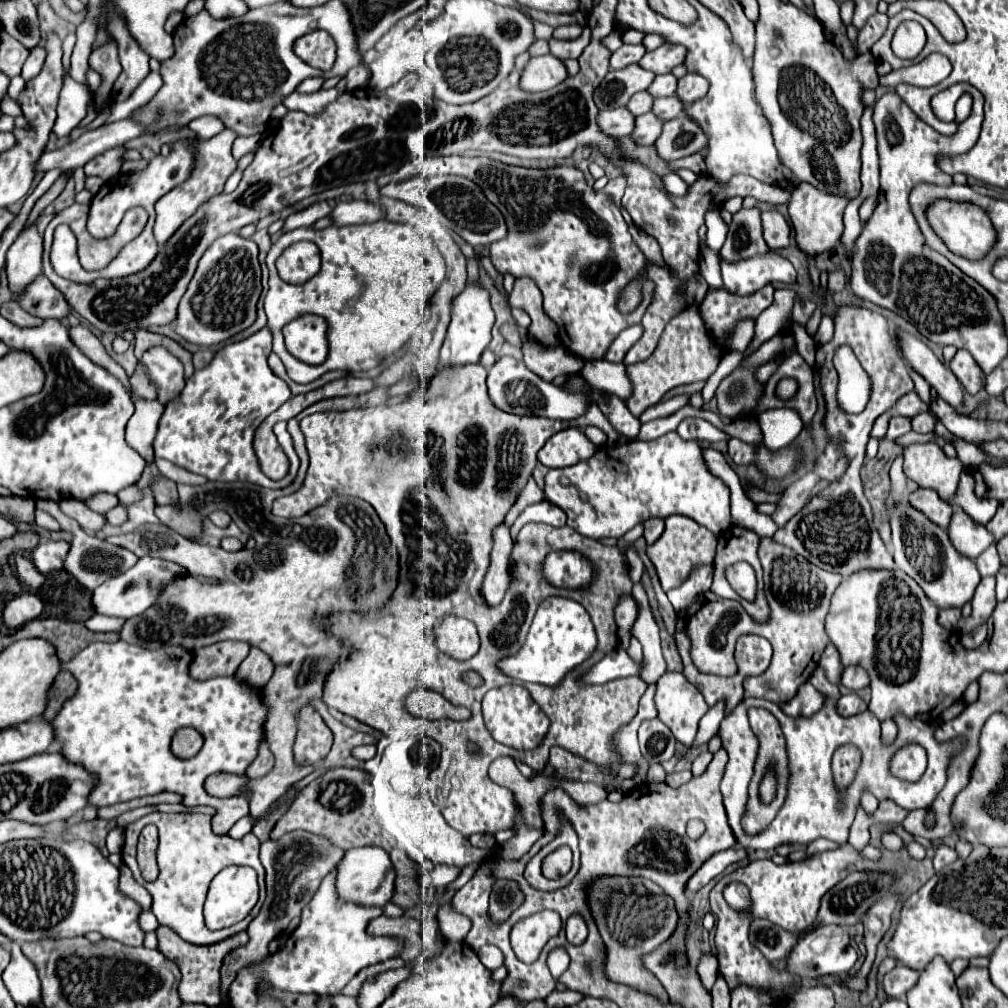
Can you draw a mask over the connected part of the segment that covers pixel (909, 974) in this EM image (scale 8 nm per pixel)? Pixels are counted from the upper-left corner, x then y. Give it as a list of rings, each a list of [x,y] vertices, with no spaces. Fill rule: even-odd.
[[[897,964],[889,974],[883,976],[883,986],[891,998],[903,998],[905,992],[911,990],[911,986],[915,986],[917,978],[917,970],[909,970],[907,966]]]

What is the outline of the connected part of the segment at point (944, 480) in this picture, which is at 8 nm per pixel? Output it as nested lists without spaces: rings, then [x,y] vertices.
[[[937,442],[909,444],[903,450],[905,464],[903,472],[915,480],[921,488],[933,488],[943,500],[949,500],[959,484],[961,472],[965,470],[959,458],[947,458]]]

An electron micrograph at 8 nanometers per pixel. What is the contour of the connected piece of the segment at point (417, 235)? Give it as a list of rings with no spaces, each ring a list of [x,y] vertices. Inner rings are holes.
[[[380,197],[376,202],[378,204],[381,204],[381,206],[383,206],[383,204],[391,204],[391,206],[409,206],[405,214],[401,212],[401,216],[403,216],[405,220],[409,220],[409,222],[399,222],[404,224],[397,224],[397,222],[389,222],[389,220],[379,220],[379,222],[373,222],[373,224],[357,224],[357,226],[329,226],[329,228],[325,228],[325,230],[315,230],[315,228],[297,228],[297,230],[293,230],[293,232],[287,232],[287,234],[283,234],[283,236],[281,236],[281,238],[279,238],[279,240],[277,240],[277,242],[275,242],[273,246],[271,246],[271,250],[269,250],[269,254],[267,254],[267,268],[269,268],[269,292],[267,292],[267,296],[265,296],[265,314],[267,314],[267,326],[269,326],[269,330],[271,330],[271,334],[273,334],[273,352],[275,352],[275,354],[277,354],[277,356],[279,356],[279,358],[283,360],[283,364],[285,364],[285,368],[287,368],[287,374],[289,374],[289,378],[291,378],[291,380],[295,380],[295,382],[299,382],[299,384],[307,384],[307,382],[313,382],[315,378],[319,378],[321,374],[325,374],[325,372],[331,372],[331,370],[343,370],[343,372],[367,372],[367,370],[371,370],[371,368],[375,368],[375,366],[379,366],[379,364],[381,364],[381,362],[383,362],[385,358],[389,358],[389,356],[393,356],[395,352],[399,352],[399,350],[401,350],[401,348],[403,348],[403,346],[405,346],[405,344],[409,342],[409,338],[413,336],[413,332],[415,332],[415,330],[417,330],[419,326],[423,326],[425,322],[429,322],[429,318],[431,318],[431,310],[429,310],[429,302],[431,302],[431,298],[433,298],[433,294],[435,294],[435,290],[439,288],[439,284],[441,284],[441,282],[443,282],[443,280],[447,278],[447,266],[445,266],[445,254],[441,254],[441,252],[437,250],[437,240],[439,240],[441,236],[445,236],[445,234],[449,234],[449,236],[453,238],[452,237],[453,231],[449,230],[449,228],[445,228],[445,224],[443,224],[443,220],[441,220],[441,218],[435,218],[435,216],[433,216],[431,212],[427,212],[427,210],[423,210],[423,208],[417,208],[417,206],[413,206],[413,204],[407,204],[407,202],[401,202],[386,197]],[[301,240],[311,240],[311,242],[315,242],[315,244],[319,246],[319,250],[321,250],[321,270],[319,270],[319,272],[317,272],[317,274],[315,274],[315,276],[313,276],[313,278],[311,278],[309,282],[305,282],[305,284],[297,284],[297,286],[295,286],[295,284],[287,284],[287,282],[283,282],[283,280],[281,280],[281,278],[277,276],[277,268],[275,268],[275,260],[277,260],[277,256],[279,256],[279,254],[281,254],[281,252],[285,250],[285,242],[301,242]],[[299,314],[319,314],[319,316],[323,316],[323,318],[325,318],[327,322],[329,322],[329,356],[327,356],[327,360],[325,360],[323,364],[319,364],[319,366],[307,366],[307,364],[303,364],[303,362],[295,362],[295,360],[291,358],[291,356],[285,356],[285,344],[283,344],[283,334],[281,334],[281,330],[283,330],[283,326],[285,326],[285,324],[289,324],[289,322],[291,322],[291,320],[295,320],[295,318],[299,318]]]

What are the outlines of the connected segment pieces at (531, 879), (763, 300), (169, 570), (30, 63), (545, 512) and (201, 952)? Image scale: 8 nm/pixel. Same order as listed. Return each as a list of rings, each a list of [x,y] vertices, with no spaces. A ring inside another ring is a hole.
[[[573,848],[573,868],[571,868],[571,872],[569,872],[567,876],[563,876],[563,878],[559,878],[559,880],[549,880],[549,878],[543,876],[541,864],[533,862],[533,864],[527,864],[527,868],[525,868],[525,878],[527,878],[527,882],[529,882],[531,886],[535,886],[535,890],[553,892],[553,890],[559,890],[559,888],[567,886],[567,884],[571,882],[571,878],[577,874],[577,870],[579,870],[579,852],[577,852],[577,848]]]
[[[771,284],[763,286],[761,290],[749,296],[731,294],[725,288],[721,288],[721,290],[709,290],[699,310],[717,346],[723,346],[723,340],[721,340],[723,330],[729,330],[731,326],[735,326],[739,318],[757,318],[767,306],[771,306],[771,300],[773,300]]]
[[[143,556],[127,572],[119,574],[117,578],[109,578],[101,586],[95,588],[95,592],[93,592],[95,612],[107,614],[107,616],[119,616],[119,618],[139,616],[157,602],[157,596],[165,584],[169,584],[181,576],[187,576],[187,574],[189,574],[187,568],[177,562],[169,562],[169,560],[161,560],[161,558],[153,558],[153,556]]]
[[[41,46],[33,48],[31,54],[29,54],[29,58],[27,58],[27,62],[23,64],[23,72],[21,72],[23,80],[25,80],[25,82],[33,80],[33,78],[41,72],[43,62],[45,62],[45,48],[41,48]]]
[[[543,500],[543,502],[537,502],[537,504],[531,504],[523,510],[523,514],[515,520],[515,524],[511,526],[511,536],[517,538],[519,530],[529,524],[529,522],[543,522],[543,524],[549,524],[549,526],[563,526],[565,524],[565,514],[559,506],[551,504],[549,500]]]
[[[159,926],[157,928],[157,938],[159,938],[159,952],[163,952],[167,958],[171,958],[175,964],[179,964],[181,970],[181,984],[179,984],[179,996],[183,1002],[201,1002],[207,1006],[217,1006],[221,1000],[221,982],[219,982],[219,968],[227,952],[231,952],[237,946],[243,946],[247,942],[245,932],[237,932],[231,938],[217,942],[215,946],[195,946],[179,938],[171,928]]]

